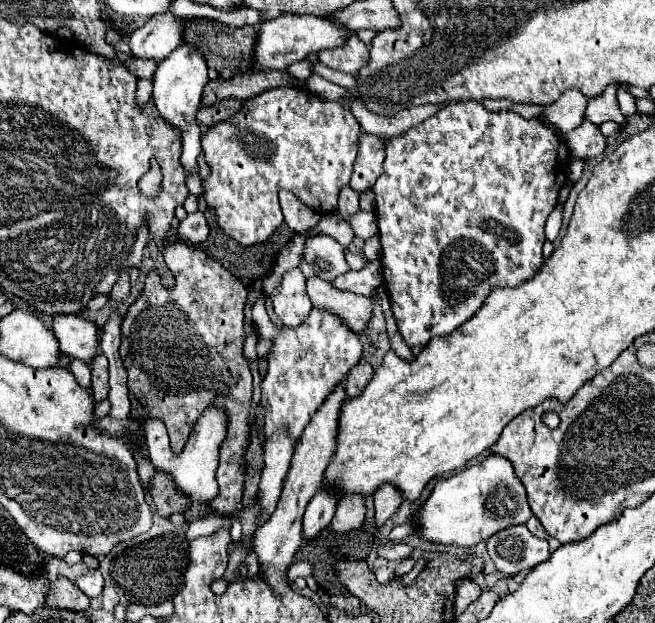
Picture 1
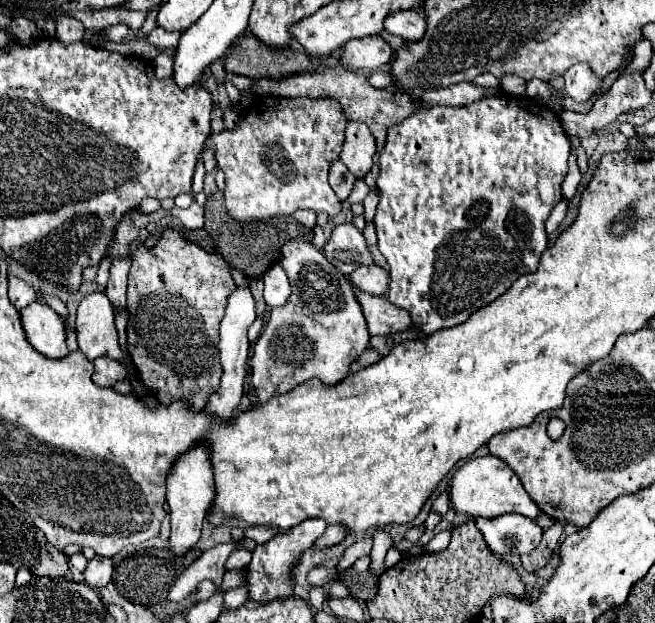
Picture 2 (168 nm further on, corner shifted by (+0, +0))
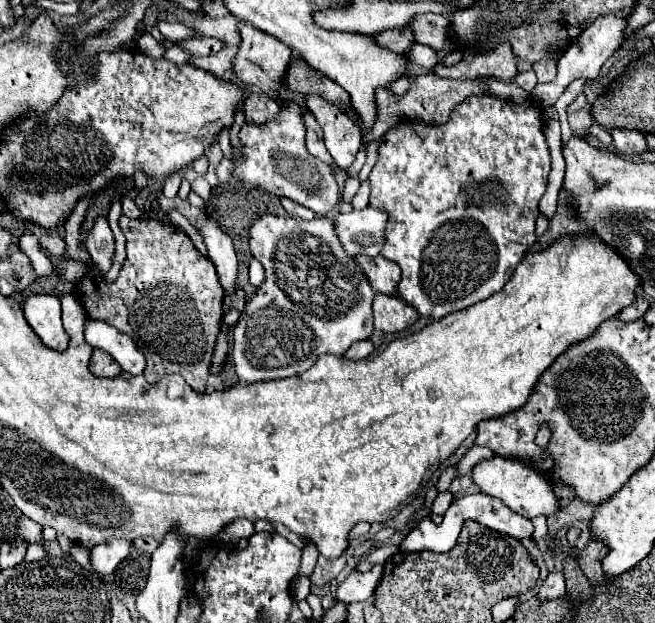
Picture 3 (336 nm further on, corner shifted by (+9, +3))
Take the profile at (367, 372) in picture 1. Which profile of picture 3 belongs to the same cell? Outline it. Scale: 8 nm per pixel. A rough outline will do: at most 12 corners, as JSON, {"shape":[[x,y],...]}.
{"shape":[[370,339],[354,343],[344,357],[358,361],[374,351]]}

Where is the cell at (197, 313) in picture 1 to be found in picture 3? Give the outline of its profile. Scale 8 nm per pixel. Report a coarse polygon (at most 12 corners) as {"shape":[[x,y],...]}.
{"shape":[[120,217],[114,283],[78,299],[130,335],[150,383],[206,391],[224,289],[162,221]]}

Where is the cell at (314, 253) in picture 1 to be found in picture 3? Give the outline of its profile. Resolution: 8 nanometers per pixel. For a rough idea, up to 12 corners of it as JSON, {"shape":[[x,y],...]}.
{"shape":[[372,207],[334,219],[348,255],[376,257],[386,215]]}

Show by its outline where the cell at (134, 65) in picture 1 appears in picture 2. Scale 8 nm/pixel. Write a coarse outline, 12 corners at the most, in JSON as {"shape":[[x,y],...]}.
{"shape":[[157,26],[147,40],[157,48],[177,46],[181,32]]}

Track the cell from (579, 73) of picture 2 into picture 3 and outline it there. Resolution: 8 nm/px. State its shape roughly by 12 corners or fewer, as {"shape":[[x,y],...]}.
{"shape":[[626,11],[596,19],[534,99],[554,105],[574,79],[596,79],[624,43]]}

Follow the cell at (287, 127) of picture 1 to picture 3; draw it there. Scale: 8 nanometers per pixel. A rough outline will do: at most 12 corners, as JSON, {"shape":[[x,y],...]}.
{"shape":[[290,101],[240,129],[234,175],[324,217],[340,191]]}

